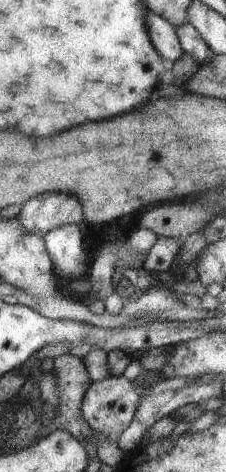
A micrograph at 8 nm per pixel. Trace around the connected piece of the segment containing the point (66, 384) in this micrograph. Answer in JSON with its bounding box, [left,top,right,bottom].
[41,355,91,444]

